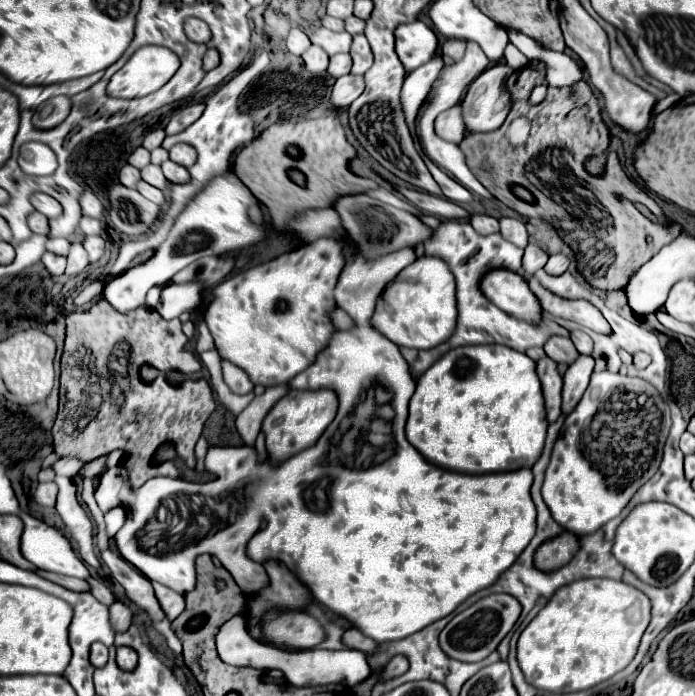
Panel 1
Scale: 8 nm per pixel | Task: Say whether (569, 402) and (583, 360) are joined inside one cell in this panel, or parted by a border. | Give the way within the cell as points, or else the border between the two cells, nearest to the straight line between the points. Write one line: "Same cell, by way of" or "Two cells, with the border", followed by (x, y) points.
Same cell, by way of (567, 397)

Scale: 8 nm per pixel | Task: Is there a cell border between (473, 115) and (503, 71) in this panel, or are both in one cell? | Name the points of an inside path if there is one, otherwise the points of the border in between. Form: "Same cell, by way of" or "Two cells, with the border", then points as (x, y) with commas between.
Same cell, by way of (490, 95)

